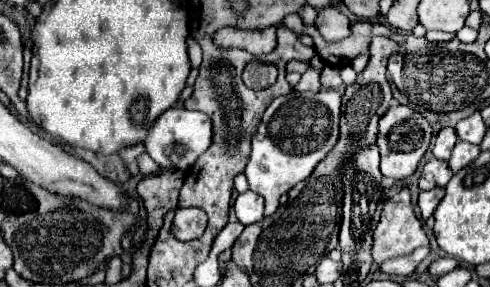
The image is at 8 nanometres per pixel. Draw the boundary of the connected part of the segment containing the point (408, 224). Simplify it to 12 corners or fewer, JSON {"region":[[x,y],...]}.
{"region":[[404,187],[384,205],[372,259],[410,255],[426,243]]}

